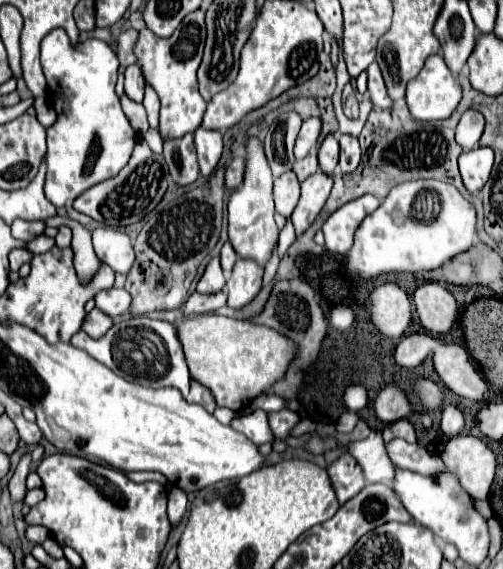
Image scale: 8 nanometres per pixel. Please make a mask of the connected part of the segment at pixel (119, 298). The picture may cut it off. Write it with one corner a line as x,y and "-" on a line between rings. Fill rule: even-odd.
106,289
106,291
98,291
94,295
94,303
100,311
104,311
110,317
120,317
128,311
130,307
130,293
126,289

